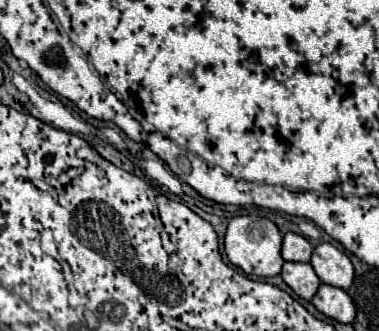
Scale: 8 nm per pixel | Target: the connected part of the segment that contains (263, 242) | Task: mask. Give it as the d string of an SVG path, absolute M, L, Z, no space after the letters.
M244 215L244 217L234 217L228 223L228 231L226 231L226 239L224 239L224 247L226 247L226 255L228 259L240 267L244 273L248 275L258 275L258 277L272 277L278 275L282 271L284 259L280 255L282 249L282 235L278 231L278 227L260 215Z

